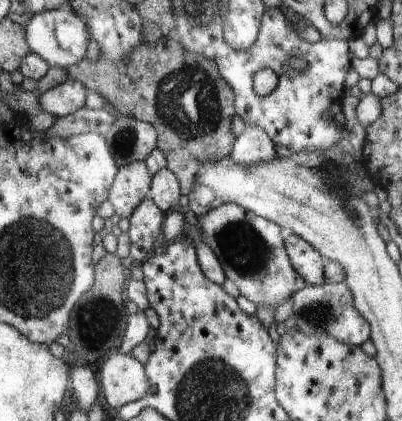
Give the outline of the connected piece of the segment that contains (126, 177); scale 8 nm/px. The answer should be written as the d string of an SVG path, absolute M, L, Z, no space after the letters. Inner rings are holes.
M145 161L118 167L108 198L114 206L116 219L129 218L144 198L151 198L150 180L154 179Z

